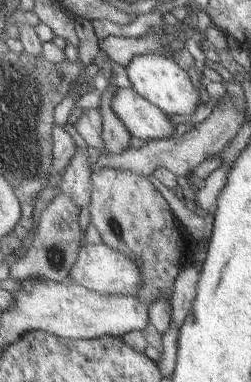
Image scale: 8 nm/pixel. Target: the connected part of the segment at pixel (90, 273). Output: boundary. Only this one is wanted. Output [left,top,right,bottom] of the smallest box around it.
[68,242,142,297]

